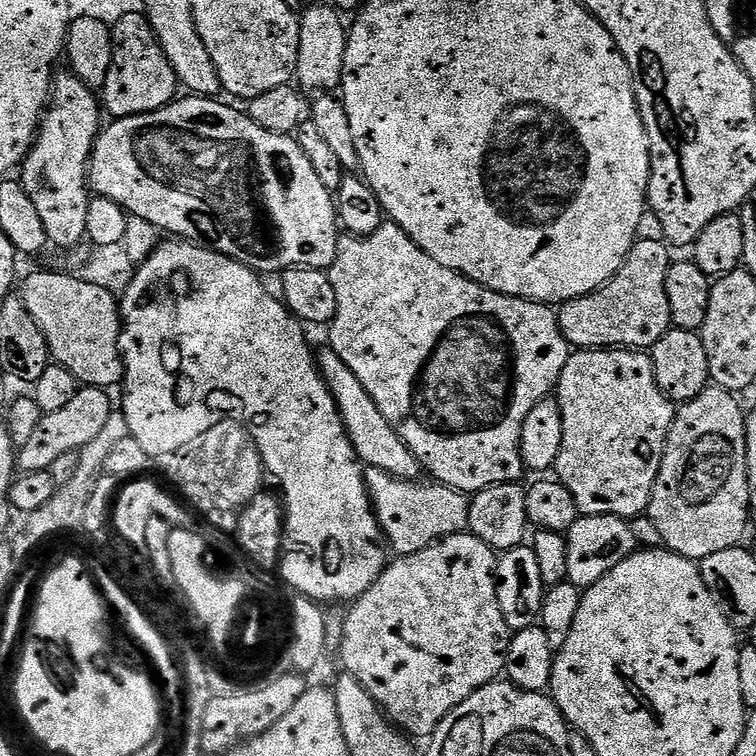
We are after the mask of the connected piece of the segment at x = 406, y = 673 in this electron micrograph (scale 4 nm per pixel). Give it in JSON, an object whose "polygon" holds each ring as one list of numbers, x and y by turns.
{"polygon":[[465,530,453,536,445,536,444,539,437,540,435,544,426,546,409,556,397,555,385,568,384,573,374,582,374,586,370,586,370,590,366,590,366,594,362,594,357,600,351,601,350,607,347,609,348,617,345,622,345,633,338,660,344,663,343,671,353,675,361,683,361,686,369,692,370,697,373,698,388,719,409,737,431,737,432,733,436,731,436,727,459,704,466,702,466,698,470,698,470,694,474,694,482,686,493,683,499,677,496,675,499,672,501,675,505,671,508,663,508,647,514,633,512,629,506,626,506,618,502,618,502,606,498,606,497,563,497,553,493,552,490,546,486,546,486,542,482,542,477,536,472,535,471,531]]}

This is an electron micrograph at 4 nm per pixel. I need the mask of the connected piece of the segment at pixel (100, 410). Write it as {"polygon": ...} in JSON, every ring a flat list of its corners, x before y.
{"polygon":[[81,387,70,398,67,406,62,410,45,412,35,427,34,434,28,439,25,445,18,448,18,468,21,473,25,472,47,472,51,469,62,454,80,452,88,443,94,441,98,434,101,434,103,426,114,414,112,400,107,391,103,388]]}

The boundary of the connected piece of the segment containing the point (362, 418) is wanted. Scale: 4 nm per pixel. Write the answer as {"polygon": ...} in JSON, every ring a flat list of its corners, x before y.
{"polygon":[[325,350,324,353,321,351,318,363,320,373,324,375,324,381,328,383,330,394,340,411,344,433,348,435,356,451,356,459,368,468,388,472,399,480,416,480,422,472,418,458,414,458,406,442,402,442,402,438,392,429,390,422,386,422,382,410,378,410,366,386,358,382,358,374,354,374,354,370,350,370,350,366,346,366,346,362,342,362,342,358,338,358,338,354,331,350]]}

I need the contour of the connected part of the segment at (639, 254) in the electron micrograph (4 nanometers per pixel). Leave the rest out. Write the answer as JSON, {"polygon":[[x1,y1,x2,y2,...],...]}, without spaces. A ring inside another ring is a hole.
{"polygon":[[637,239,630,254,625,258,624,265,618,270,613,280,609,280,602,288,595,292,579,296,573,300,565,300,559,305,558,315,560,329,564,332,569,345,573,349,586,348,630,348,633,350,648,350,662,338,668,329,673,327,670,314,670,298,666,292,668,271,671,270,674,257,671,256,669,245,664,240,646,242]]}

